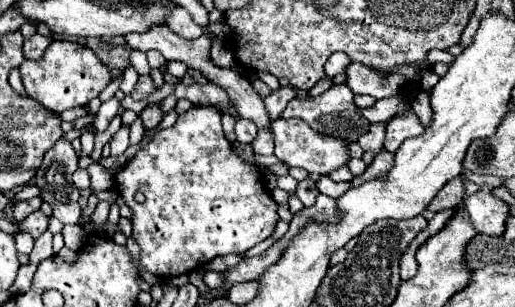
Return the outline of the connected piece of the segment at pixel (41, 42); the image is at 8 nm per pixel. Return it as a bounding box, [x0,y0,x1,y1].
[23,35,67,57]

